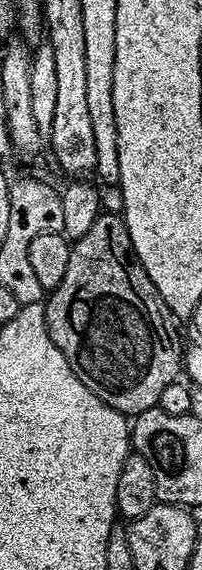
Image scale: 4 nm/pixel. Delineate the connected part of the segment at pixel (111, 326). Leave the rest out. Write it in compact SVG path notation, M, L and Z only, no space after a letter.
M100 213L88 233L73 240L64 281L49 292L44 303L46 324L52 341L56 341L56 349L68 357L68 365L72 365L76 377L80 377L100 401L112 405L112 409L124 416L133 417L157 407L160 393L183 374L184 342L178 336L179 324L173 313L162 303L156 285L152 285L148 273L134 256L125 218L118 213L106 214Z

